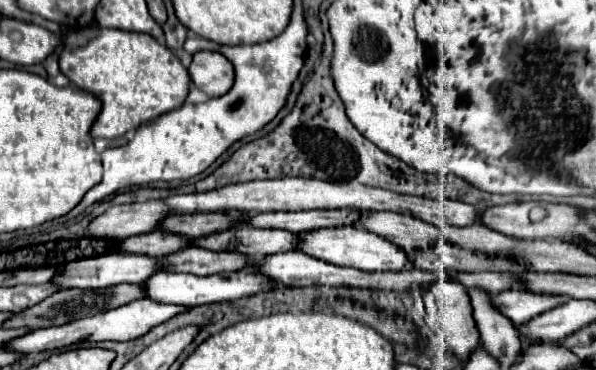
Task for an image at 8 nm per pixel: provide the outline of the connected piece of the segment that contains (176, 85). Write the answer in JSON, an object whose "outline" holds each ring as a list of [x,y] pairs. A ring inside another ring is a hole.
{"outline":[[[101,29],[99,37],[91,39],[85,47],[77,47],[77,49],[73,37],[69,37],[69,41],[63,45],[63,51],[59,55],[59,67],[69,77],[71,83],[101,99],[103,107],[97,121],[91,127],[91,137],[103,137],[103,139],[121,137],[127,131],[135,131],[139,125],[163,113],[179,109],[185,103],[191,87],[187,67],[167,45],[161,45],[155,37],[147,33],[131,33],[121,29]]]}

